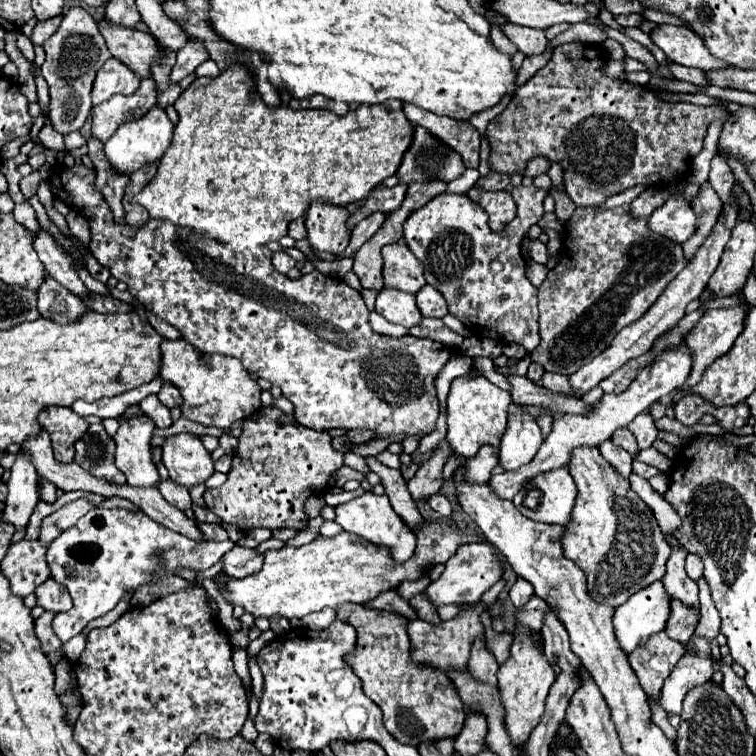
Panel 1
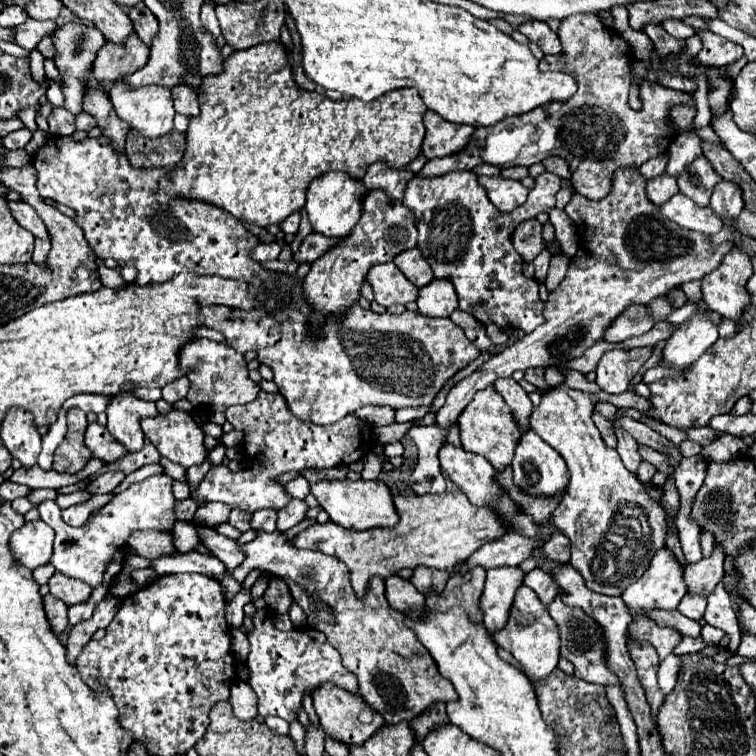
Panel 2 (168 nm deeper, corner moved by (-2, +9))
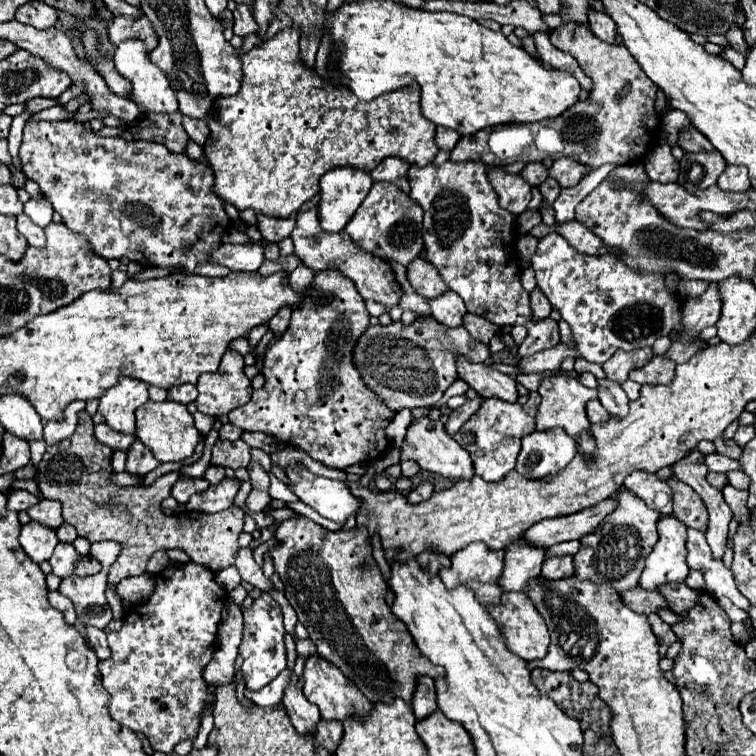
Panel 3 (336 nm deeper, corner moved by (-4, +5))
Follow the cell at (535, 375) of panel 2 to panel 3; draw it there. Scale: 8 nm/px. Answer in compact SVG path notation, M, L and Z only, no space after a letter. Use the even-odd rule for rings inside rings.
M537 391L529 393L528 404L508 404L500 398L484 398L480 408L468 418L468 422L458 430L456 442L466 448L476 466L476 474L488 482L502 480L516 466L516 456L520 452L520 438L536 430L536 412L541 402Z

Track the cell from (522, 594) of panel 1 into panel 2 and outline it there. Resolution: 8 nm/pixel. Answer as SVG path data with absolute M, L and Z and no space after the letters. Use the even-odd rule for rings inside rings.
M528 586L518 588L512 608L510 608L510 618L502 630L494 632L494 642L502 646L504 650L510 650L510 654L520 662L520 666L524 668L526 676L532 682L550 674L556 668L558 658L560 658L558 656L560 638L558 638L556 622L550 618L548 608L540 602L540 598Z

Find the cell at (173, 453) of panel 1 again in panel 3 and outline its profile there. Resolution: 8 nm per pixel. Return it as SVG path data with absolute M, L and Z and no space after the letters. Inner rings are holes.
M148 402L136 410L138 422L138 440L144 442L158 462L184 462L194 454L196 444L200 442L200 432L194 426L192 414L184 404L178 402Z

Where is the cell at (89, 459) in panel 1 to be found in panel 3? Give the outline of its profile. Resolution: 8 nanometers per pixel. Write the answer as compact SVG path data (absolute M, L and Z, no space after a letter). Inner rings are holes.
M98 424L98 426L94 428L94 436L96 436L98 442L106 444L106 446L112 448L112 450L128 450L130 444L134 442L134 438L128 438L128 434L116 434L114 430L110 430L110 428L104 426L104 424Z

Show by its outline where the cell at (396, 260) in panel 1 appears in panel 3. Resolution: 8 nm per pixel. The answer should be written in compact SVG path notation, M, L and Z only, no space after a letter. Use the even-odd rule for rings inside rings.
M414 258L406 268L408 268L408 282L420 296L436 298L448 290L444 286L438 270L430 262L426 262L422 258Z

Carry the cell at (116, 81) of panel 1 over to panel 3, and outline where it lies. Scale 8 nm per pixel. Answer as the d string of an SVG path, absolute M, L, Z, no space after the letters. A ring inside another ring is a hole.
M124 16L114 18L112 26L108 28L108 38L114 48L124 40L140 40L140 42L144 42L144 46L150 52L158 46L158 38L156 38L148 18L140 18L140 20L124 18Z

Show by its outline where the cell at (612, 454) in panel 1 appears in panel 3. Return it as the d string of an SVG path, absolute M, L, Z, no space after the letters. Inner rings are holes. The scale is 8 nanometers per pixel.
M590 400L590 402L588 402L586 414L588 414L588 420L590 420L592 424L606 424L606 422L610 420L608 412L604 410L604 406L602 406L598 400Z

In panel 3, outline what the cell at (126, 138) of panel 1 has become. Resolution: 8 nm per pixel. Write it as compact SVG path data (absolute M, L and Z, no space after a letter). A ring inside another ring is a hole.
M128 40L122 42L116 52L114 52L114 64L116 70L130 80L132 88L130 88L130 100L142 110L142 112L156 112L156 114L172 114L178 112L178 100L174 90L170 88L168 78L162 74L162 70L158 66L152 66L148 62L148 52L144 48L144 44L140 40Z

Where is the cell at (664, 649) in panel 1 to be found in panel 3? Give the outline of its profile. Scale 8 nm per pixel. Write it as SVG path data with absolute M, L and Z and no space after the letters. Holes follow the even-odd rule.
M650 614L648 616L648 624L652 626L652 632L656 634L656 638L660 642L660 658L666 658L666 650L676 640L676 634L674 634L672 626L666 624L658 614Z

